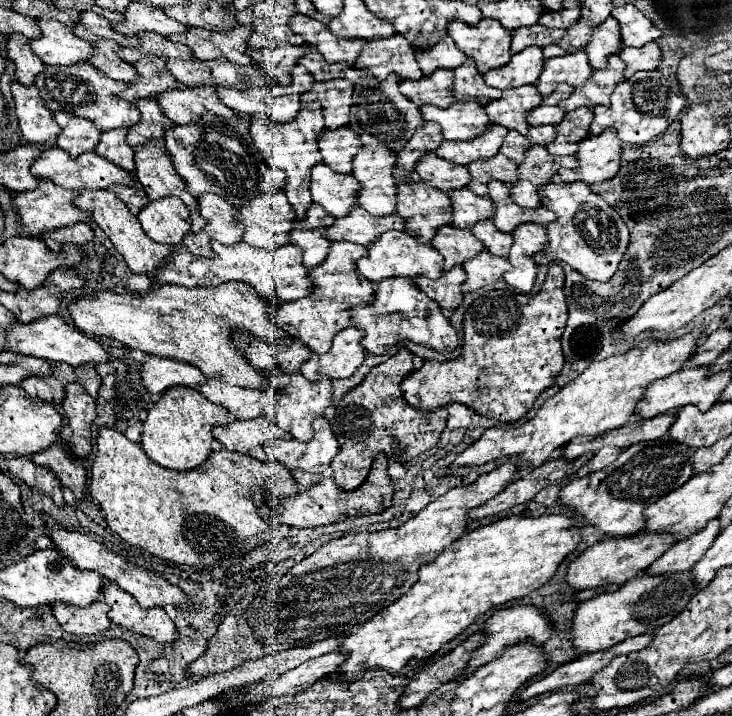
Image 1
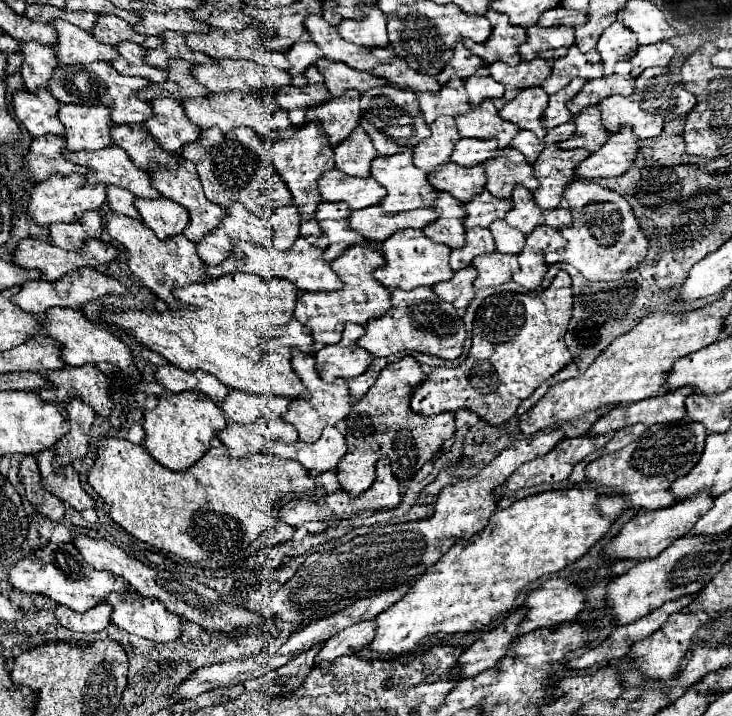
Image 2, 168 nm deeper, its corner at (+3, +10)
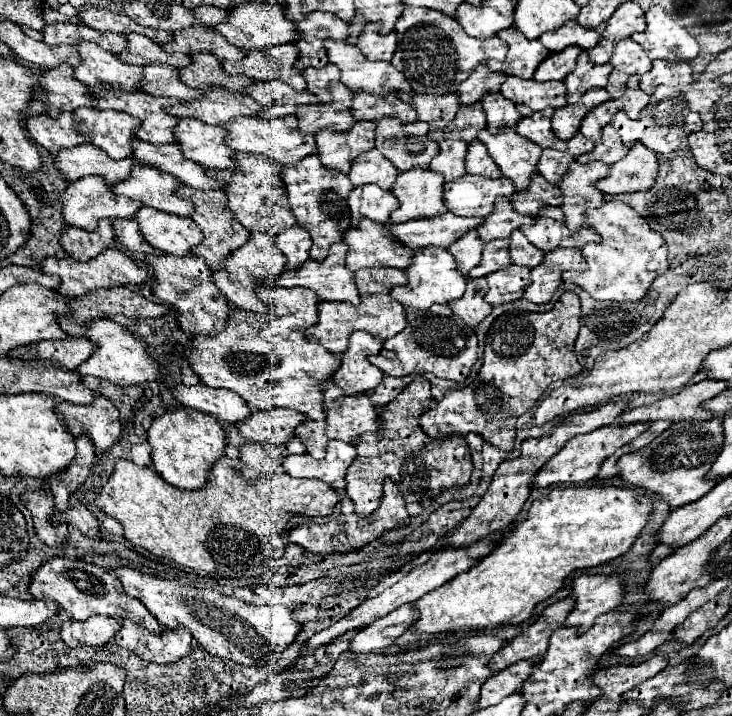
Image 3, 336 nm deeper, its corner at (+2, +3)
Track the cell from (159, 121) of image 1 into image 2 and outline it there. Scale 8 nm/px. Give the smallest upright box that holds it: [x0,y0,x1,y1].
[145,98,201,152]

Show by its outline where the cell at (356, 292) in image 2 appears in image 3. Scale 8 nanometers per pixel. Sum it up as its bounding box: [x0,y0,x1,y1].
[306,267,406,355]

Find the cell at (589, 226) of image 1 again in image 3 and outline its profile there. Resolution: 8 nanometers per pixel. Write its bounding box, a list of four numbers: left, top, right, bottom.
[562,201,668,301]

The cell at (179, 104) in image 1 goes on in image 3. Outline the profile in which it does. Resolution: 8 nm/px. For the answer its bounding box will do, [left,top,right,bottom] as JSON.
[226,115,316,165]

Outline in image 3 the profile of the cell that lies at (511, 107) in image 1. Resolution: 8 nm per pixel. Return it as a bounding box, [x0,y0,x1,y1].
[514,107,566,151]

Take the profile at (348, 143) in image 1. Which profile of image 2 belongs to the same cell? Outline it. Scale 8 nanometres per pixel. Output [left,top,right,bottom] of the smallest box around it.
[335,128,377,178]

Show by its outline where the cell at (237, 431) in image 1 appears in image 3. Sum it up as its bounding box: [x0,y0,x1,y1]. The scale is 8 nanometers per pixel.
[240,437,306,477]

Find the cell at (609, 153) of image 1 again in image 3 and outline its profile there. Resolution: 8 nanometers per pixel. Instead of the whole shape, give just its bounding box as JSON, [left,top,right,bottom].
[596,141,658,193]

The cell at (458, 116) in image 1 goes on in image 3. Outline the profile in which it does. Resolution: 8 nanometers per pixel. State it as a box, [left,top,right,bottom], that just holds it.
[476,127,542,191]

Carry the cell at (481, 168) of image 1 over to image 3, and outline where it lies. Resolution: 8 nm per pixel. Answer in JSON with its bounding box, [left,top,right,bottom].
[510,173,562,215]

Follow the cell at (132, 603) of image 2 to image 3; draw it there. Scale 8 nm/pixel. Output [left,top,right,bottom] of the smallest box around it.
[114,619,192,663]

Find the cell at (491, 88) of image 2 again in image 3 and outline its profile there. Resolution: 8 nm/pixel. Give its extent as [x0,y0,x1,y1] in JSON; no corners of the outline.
[482,93,522,131]

